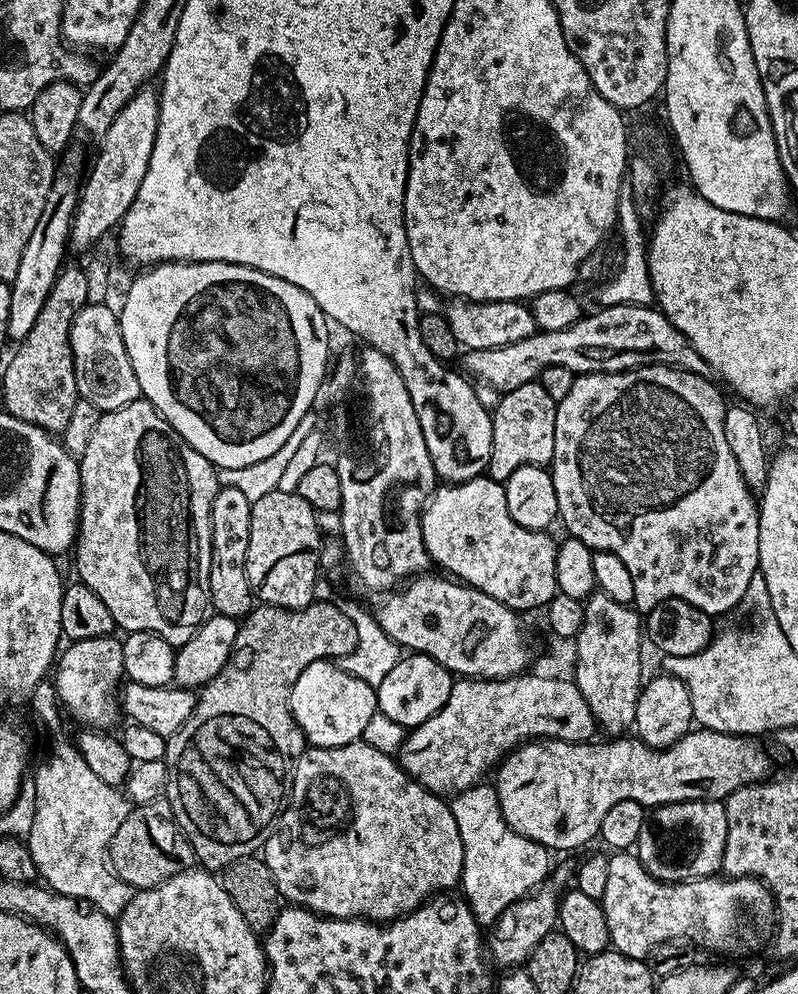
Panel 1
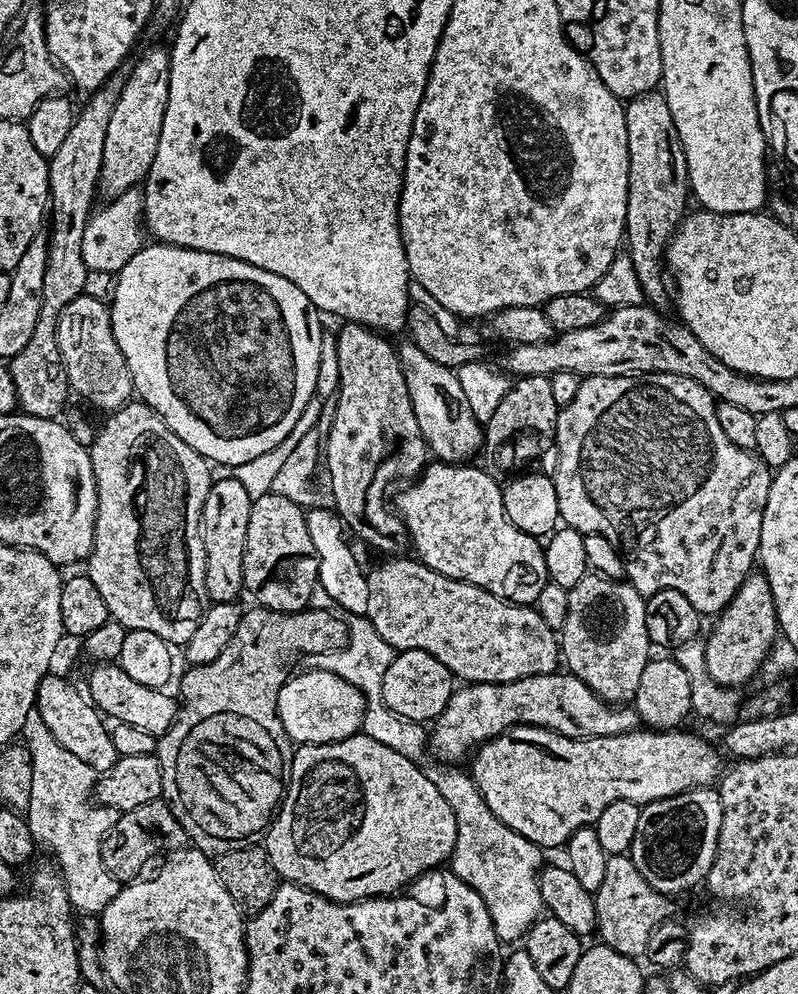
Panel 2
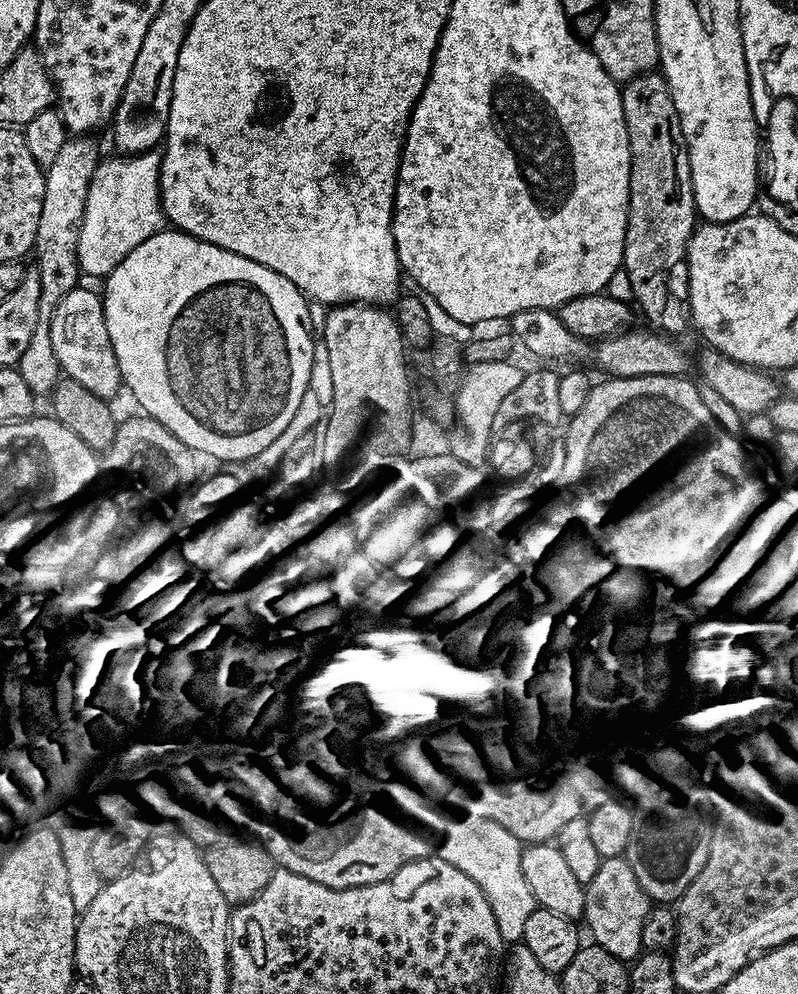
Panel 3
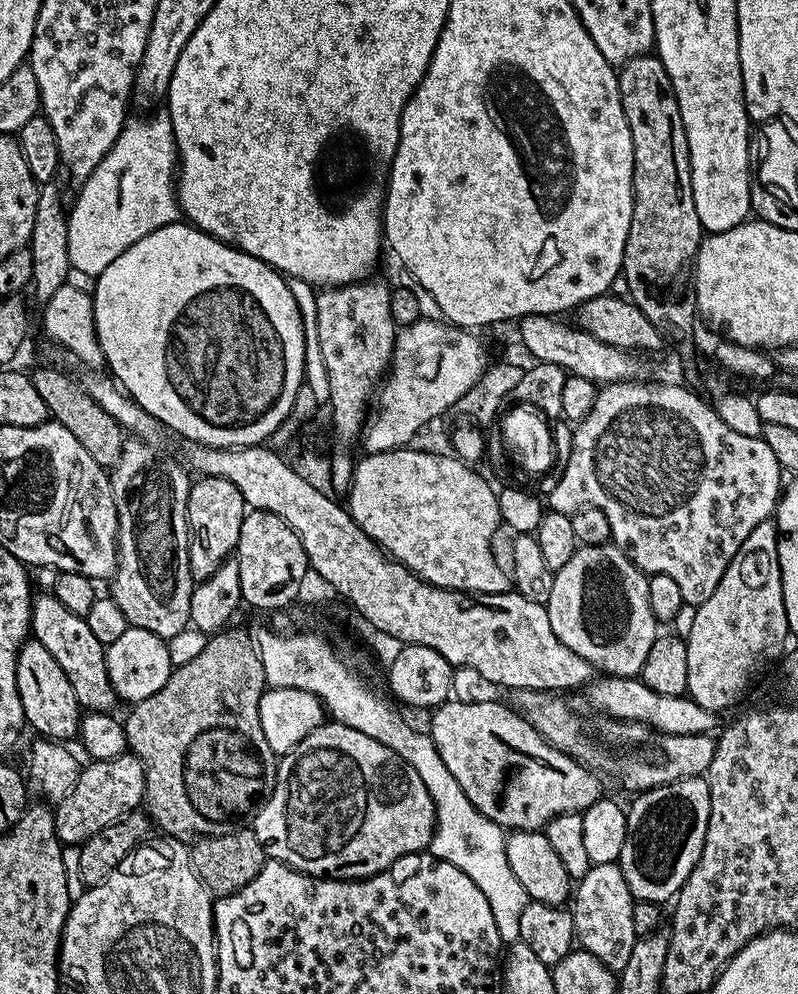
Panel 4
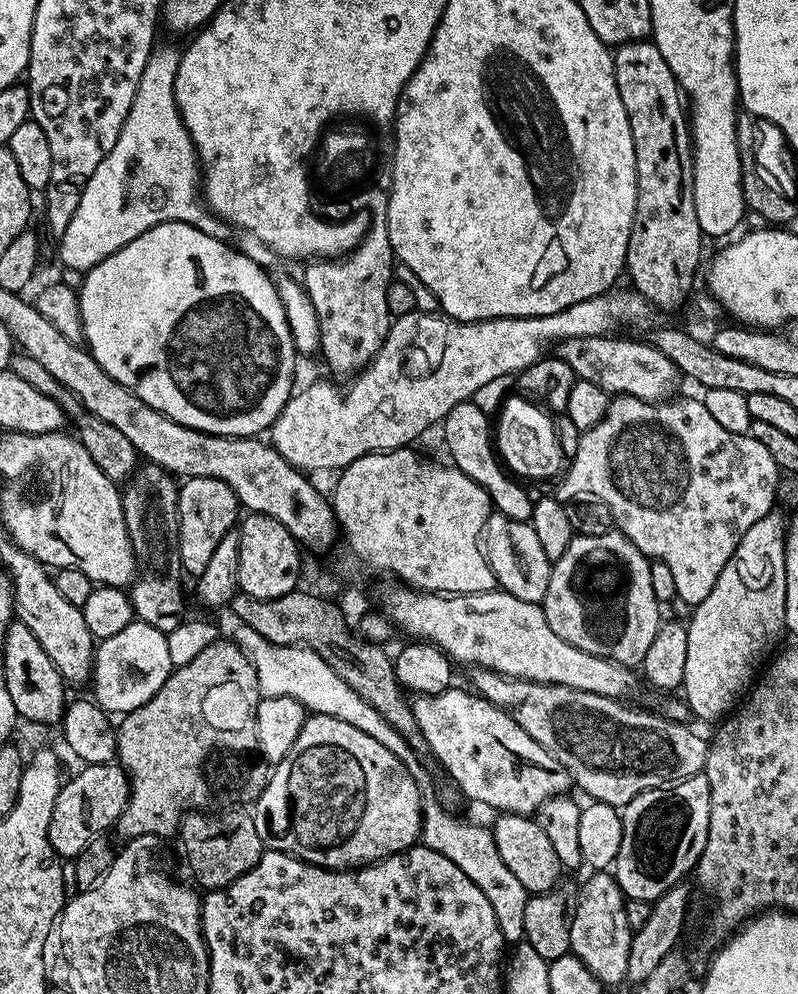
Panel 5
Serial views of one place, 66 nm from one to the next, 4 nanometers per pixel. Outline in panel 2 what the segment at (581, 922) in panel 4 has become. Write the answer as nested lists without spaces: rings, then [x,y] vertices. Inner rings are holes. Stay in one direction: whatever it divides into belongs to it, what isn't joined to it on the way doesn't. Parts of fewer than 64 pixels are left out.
[[[631,855],[609,856],[602,886],[594,893],[596,902],[596,932],[603,943],[633,958],[645,955],[648,936],[654,928],[669,919],[669,897],[655,892],[638,874]]]

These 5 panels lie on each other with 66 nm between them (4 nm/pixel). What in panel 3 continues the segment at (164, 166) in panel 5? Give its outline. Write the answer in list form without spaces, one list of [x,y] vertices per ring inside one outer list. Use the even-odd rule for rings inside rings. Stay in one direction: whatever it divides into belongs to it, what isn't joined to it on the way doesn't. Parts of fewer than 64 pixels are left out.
[[[153,150],[135,154],[116,154],[113,160],[101,159],[90,182],[90,190],[86,194],[82,230],[78,234],[78,262],[85,277],[107,278],[118,266],[118,262],[122,262],[122,258],[126,258],[126,254],[134,250],[134,246],[142,246],[146,238],[165,227],[164,208],[160,204],[160,158],[161,153]]]

